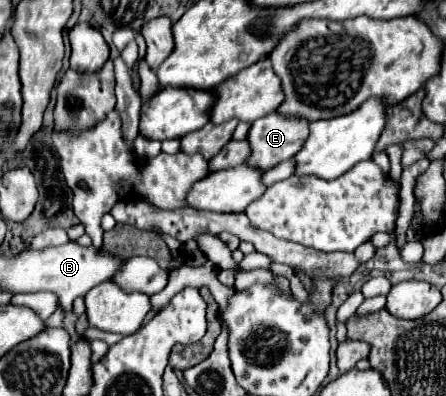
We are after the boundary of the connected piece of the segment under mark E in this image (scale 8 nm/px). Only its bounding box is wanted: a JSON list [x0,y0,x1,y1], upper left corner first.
[247,113,309,171]

